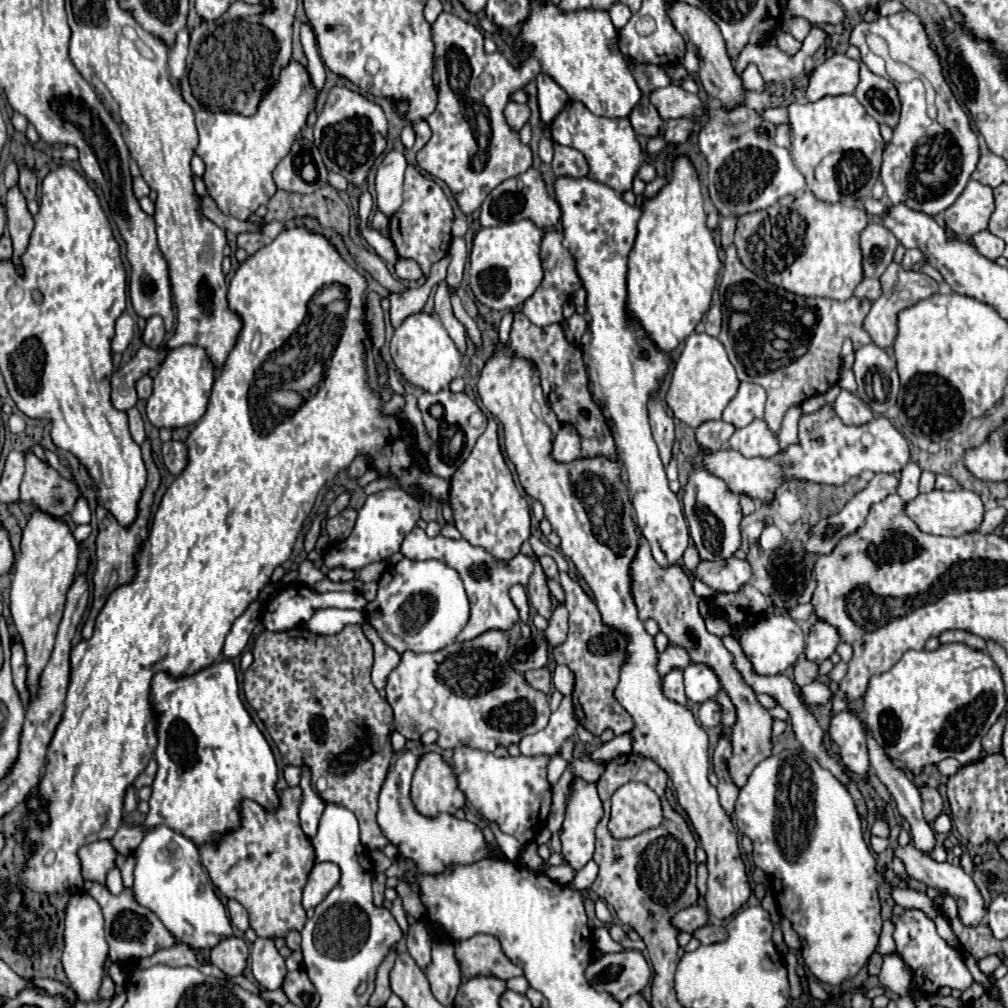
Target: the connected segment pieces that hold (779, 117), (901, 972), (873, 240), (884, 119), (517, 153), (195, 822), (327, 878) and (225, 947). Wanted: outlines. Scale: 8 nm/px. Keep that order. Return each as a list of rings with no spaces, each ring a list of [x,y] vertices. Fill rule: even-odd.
[[[770,108],[764,112],[764,118],[772,124],[788,124],[788,112],[784,108]]]
[[[886,954],[882,958],[884,958],[884,964],[878,974],[880,984],[896,992],[898,996],[910,992],[910,972],[908,972],[908,966],[902,962],[902,958],[898,954]]]
[[[870,222],[860,234],[860,246],[864,256],[864,276],[878,278],[892,262],[898,240],[882,224]]]
[[[862,64],[860,84],[854,90],[854,96],[876,122],[896,128],[900,120],[900,98],[892,80],[876,76],[866,64]]]
[[[442,12],[432,24],[432,36],[436,48],[434,84],[438,106],[426,118],[432,128],[432,138],[416,154],[416,160],[424,172],[448,184],[460,210],[472,216],[498,184],[532,166],[532,150],[522,144],[518,132],[508,126],[504,108],[510,96],[526,88],[542,68],[534,56],[514,64],[502,52],[486,54],[482,32],[448,12]]]
[[[230,660],[214,662],[212,666],[192,674],[192,676],[180,676],[174,678],[168,672],[158,672],[152,678],[150,688],[150,704],[156,714],[156,734],[158,734],[158,746],[154,750],[154,758],[158,762],[158,772],[152,784],[152,798],[150,798],[150,812],[144,820],[144,824],[136,828],[120,826],[110,844],[116,848],[118,854],[130,854],[136,850],[136,846],[142,840],[144,828],[152,828],[158,824],[166,824],[174,828],[176,832],[184,834],[186,838],[194,840],[196,844],[204,844],[212,838],[222,836],[228,830],[238,828],[240,824],[240,800],[250,798],[256,800],[266,810],[278,808],[278,794],[274,790],[274,784],[278,780],[278,768],[272,754],[270,744],[258,730],[258,726],[252,722],[250,714],[246,712],[240,690],[238,690],[238,678],[236,668]]]
[[[322,862],[322,864],[314,864],[308,882],[304,886],[304,896],[302,896],[302,904],[304,908],[314,908],[318,906],[326,894],[338,884],[340,880],[340,870],[336,864],[332,862]]]
[[[238,936],[226,938],[216,948],[210,950],[210,962],[230,978],[244,974],[246,960],[248,960],[248,946]]]

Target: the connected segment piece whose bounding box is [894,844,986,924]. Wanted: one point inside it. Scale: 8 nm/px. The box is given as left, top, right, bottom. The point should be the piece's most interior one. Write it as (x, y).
(951, 879)

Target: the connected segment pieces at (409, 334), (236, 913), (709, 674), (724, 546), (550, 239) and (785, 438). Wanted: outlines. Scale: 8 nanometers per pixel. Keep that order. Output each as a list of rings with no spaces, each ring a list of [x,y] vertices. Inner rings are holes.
[[[426,312],[408,316],[394,330],[394,336],[390,342],[390,354],[396,368],[402,372],[402,376],[410,384],[414,384],[430,394],[436,394],[436,392],[448,388],[448,384],[456,378],[460,364],[462,364],[462,354],[454,346],[452,338],[448,336],[446,328],[442,326],[442,322],[434,314],[426,314]]]
[[[230,900],[228,902],[228,914],[230,914],[232,926],[236,926],[240,932],[246,932],[250,928],[250,924],[248,924],[248,912],[246,912],[246,908],[240,902]]]
[[[690,664],[684,668],[684,684],[686,696],[698,704],[714,698],[720,690],[718,676],[706,664]]]
[[[694,466],[688,476],[686,494],[682,498],[682,504],[684,504],[686,522],[690,528],[690,538],[694,540],[700,560],[728,560],[728,558],[732,558],[742,544],[742,538],[740,538],[742,512],[740,512],[738,496],[726,488],[724,480]]]
[[[548,230],[544,234],[542,246],[540,246],[540,256],[542,256],[542,266],[544,266],[544,280],[538,286],[538,290],[524,302],[522,312],[530,318],[532,324],[536,326],[548,326],[554,322],[562,322],[562,304],[582,288],[582,280],[576,272],[576,258],[570,254],[568,248],[562,244],[562,234],[556,230]]]
[[[792,406],[784,414],[784,420],[782,420],[782,426],[780,426],[780,432],[778,432],[778,440],[780,440],[782,448],[790,446],[792,442],[798,442],[798,418],[800,416],[802,416],[800,406]]]

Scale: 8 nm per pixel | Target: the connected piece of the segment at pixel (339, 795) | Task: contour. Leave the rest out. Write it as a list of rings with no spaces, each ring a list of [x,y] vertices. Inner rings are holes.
[[[298,626],[280,634],[266,630],[256,638],[252,654],[254,662],[244,672],[244,696],[258,712],[268,734],[276,742],[284,764],[308,766],[312,774],[312,786],[316,786],[318,778],[326,778],[326,790],[318,792],[318,796],[324,802],[340,804],[352,810],[360,822],[362,844],[366,848],[382,850],[388,844],[388,838],[376,822],[376,812],[378,794],[392,760],[390,734],[394,732],[394,718],[390,704],[370,682],[372,644],[364,636],[362,626],[346,626],[340,634],[334,636],[312,634],[306,626]]]

